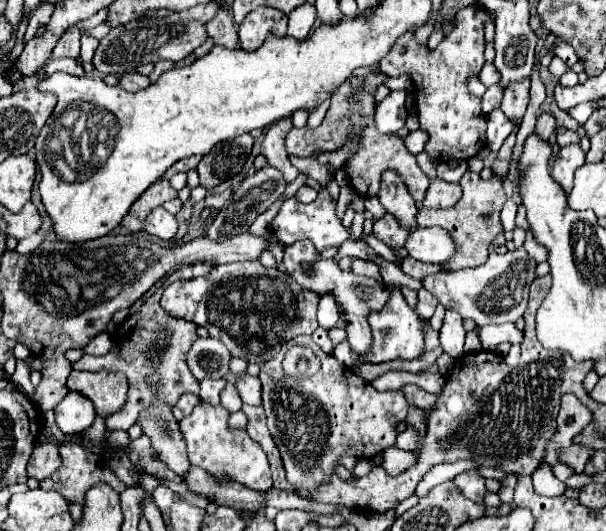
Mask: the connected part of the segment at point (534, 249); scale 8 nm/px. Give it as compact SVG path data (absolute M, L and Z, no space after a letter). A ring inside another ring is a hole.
M526 230L524 250L526 250L526 252L532 256L532 258L536 258L536 262L538 262L538 264L540 264L540 262L546 258L546 250L544 250L540 244L536 244L536 242L534 242L534 237L530 230Z

